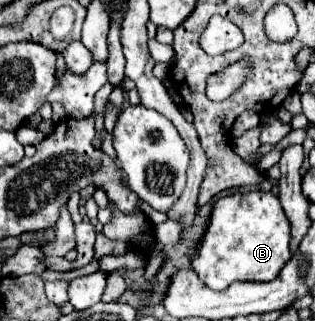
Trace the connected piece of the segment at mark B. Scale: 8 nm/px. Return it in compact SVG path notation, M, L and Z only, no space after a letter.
M266 191L232 193L212 205L202 239L190 255L192 269L210 289L226 289L234 281L272 281L290 259L290 223L280 199Z

